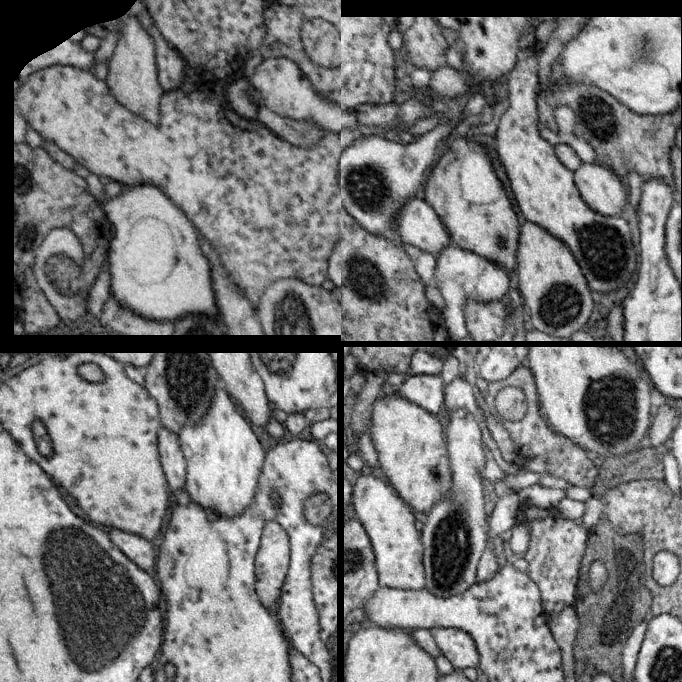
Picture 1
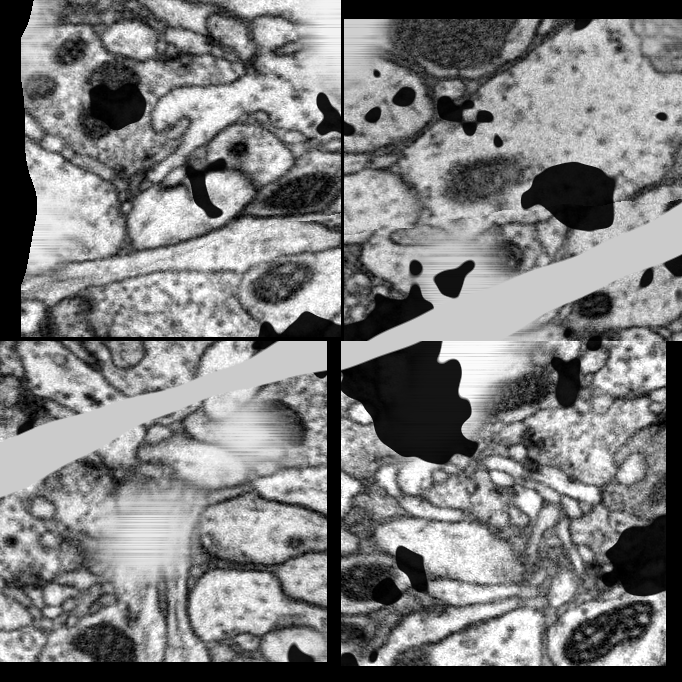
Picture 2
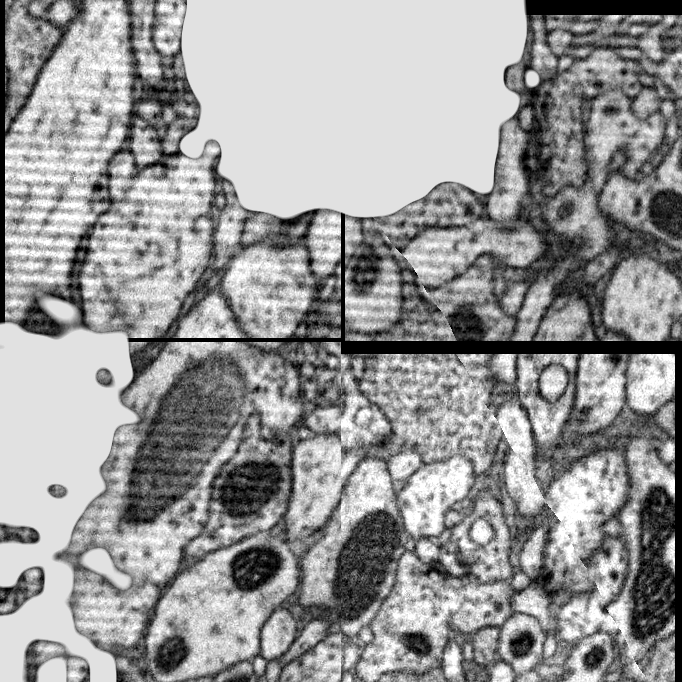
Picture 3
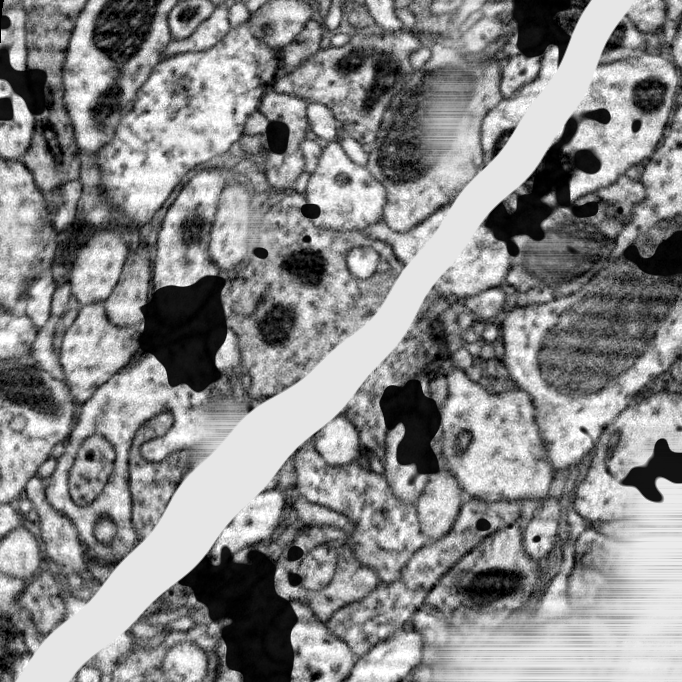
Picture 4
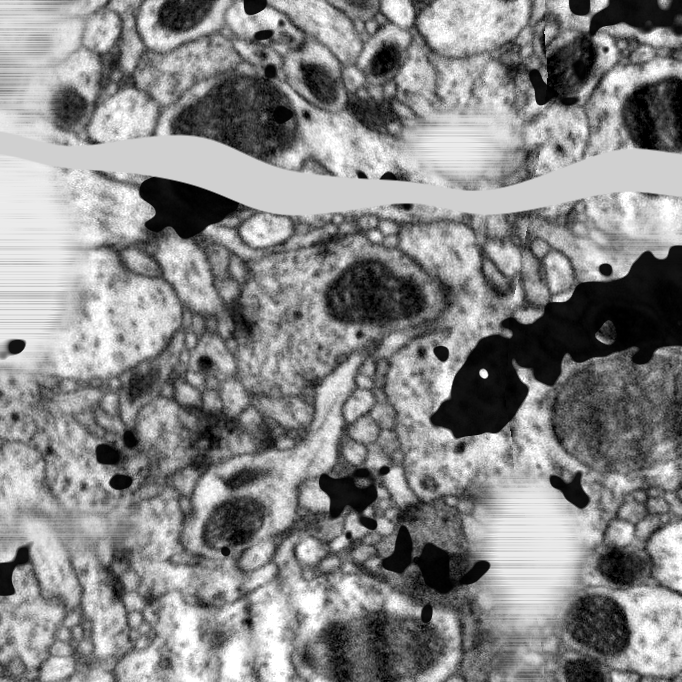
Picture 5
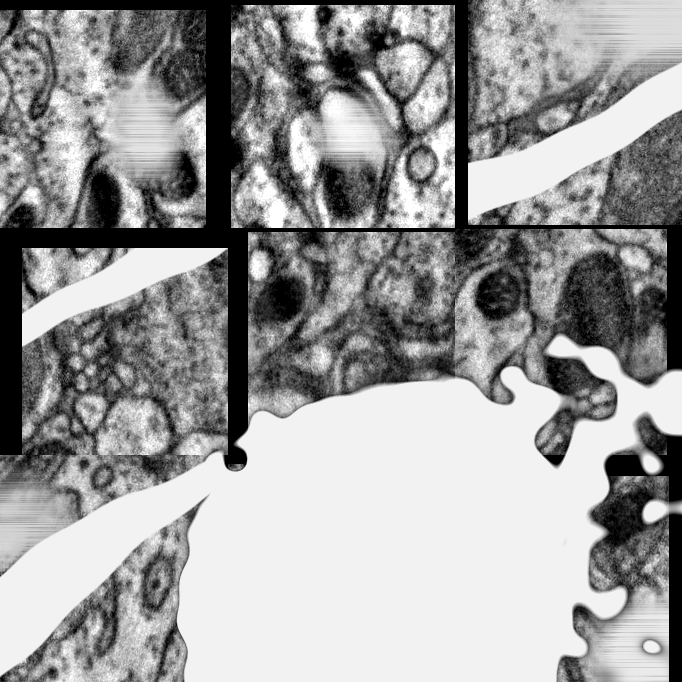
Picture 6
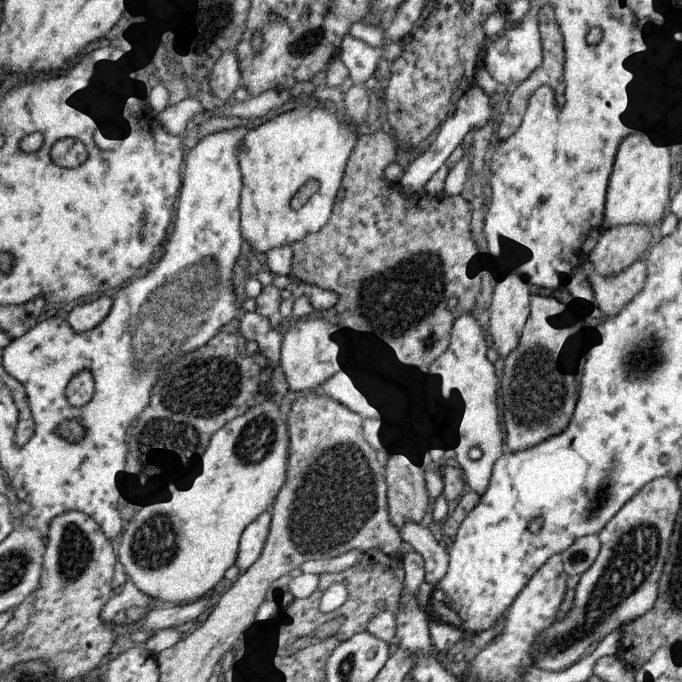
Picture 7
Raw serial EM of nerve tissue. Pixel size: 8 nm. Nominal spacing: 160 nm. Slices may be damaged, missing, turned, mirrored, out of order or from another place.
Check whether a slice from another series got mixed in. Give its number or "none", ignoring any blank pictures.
5

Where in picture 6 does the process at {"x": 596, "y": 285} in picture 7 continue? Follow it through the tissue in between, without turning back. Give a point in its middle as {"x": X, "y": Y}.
{"x": 427, "y": 106}

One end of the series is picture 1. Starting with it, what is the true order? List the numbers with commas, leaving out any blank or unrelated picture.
1, 2, 3, 4, 6, 7

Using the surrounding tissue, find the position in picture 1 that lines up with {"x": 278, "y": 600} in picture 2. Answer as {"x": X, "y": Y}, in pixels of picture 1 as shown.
{"x": 544, "y": 199}

